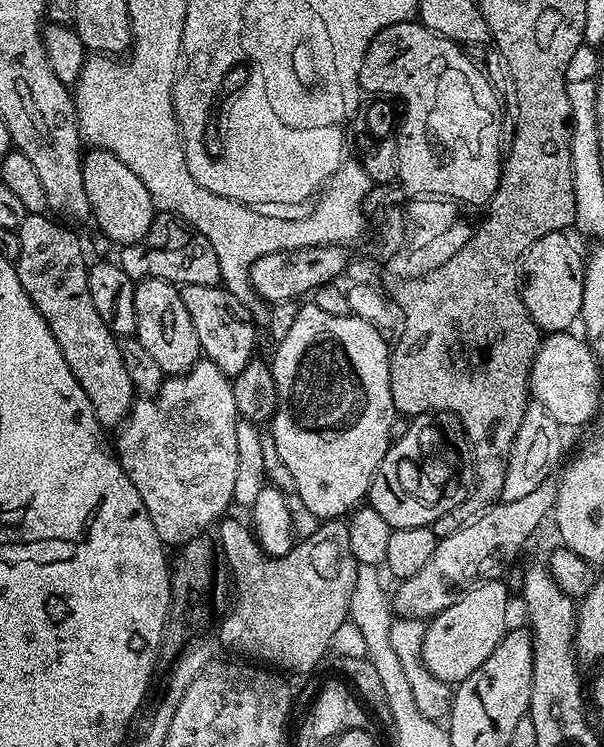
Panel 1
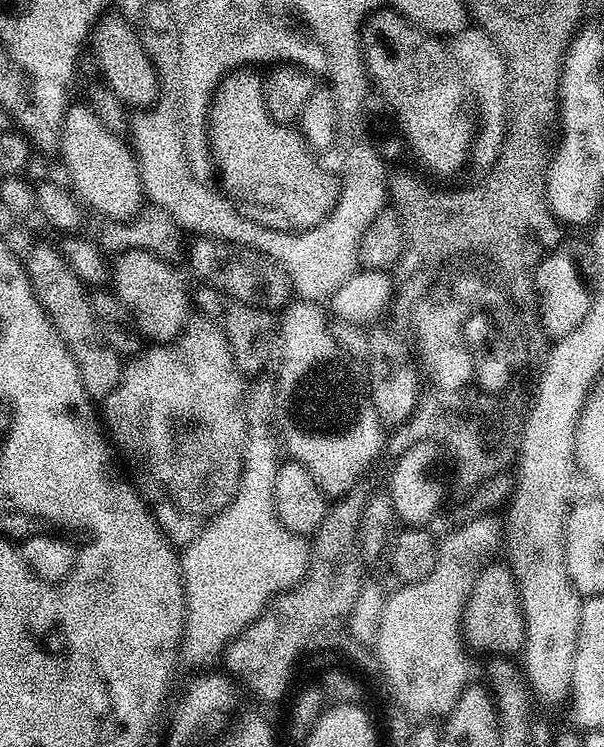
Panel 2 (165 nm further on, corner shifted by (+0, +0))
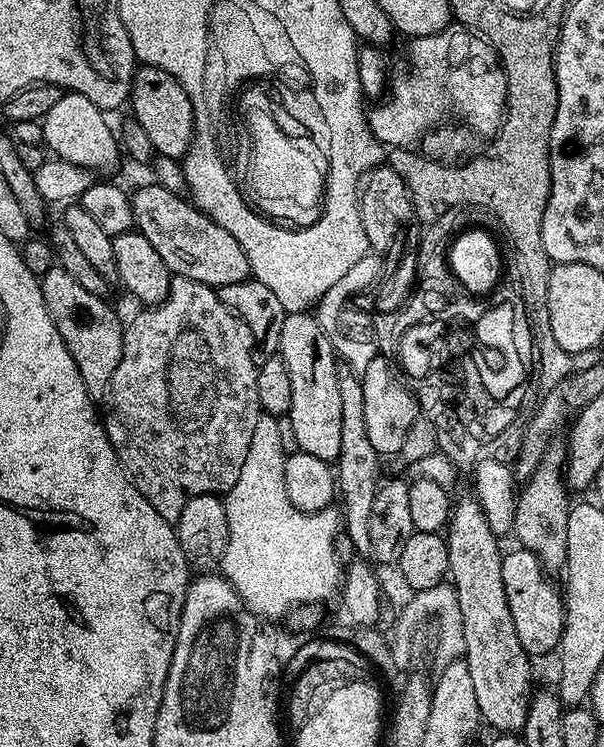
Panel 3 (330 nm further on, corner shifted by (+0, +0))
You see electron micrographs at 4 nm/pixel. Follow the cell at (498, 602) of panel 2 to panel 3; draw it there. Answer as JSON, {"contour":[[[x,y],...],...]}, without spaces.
{"contour":[[[519,546],[513,552],[502,555],[502,586],[506,586],[506,602],[510,602],[510,618],[514,618],[514,634],[528,652],[529,657],[555,653],[560,647],[564,629],[565,597],[551,584],[549,573],[545,572],[540,559],[530,550]]]}

